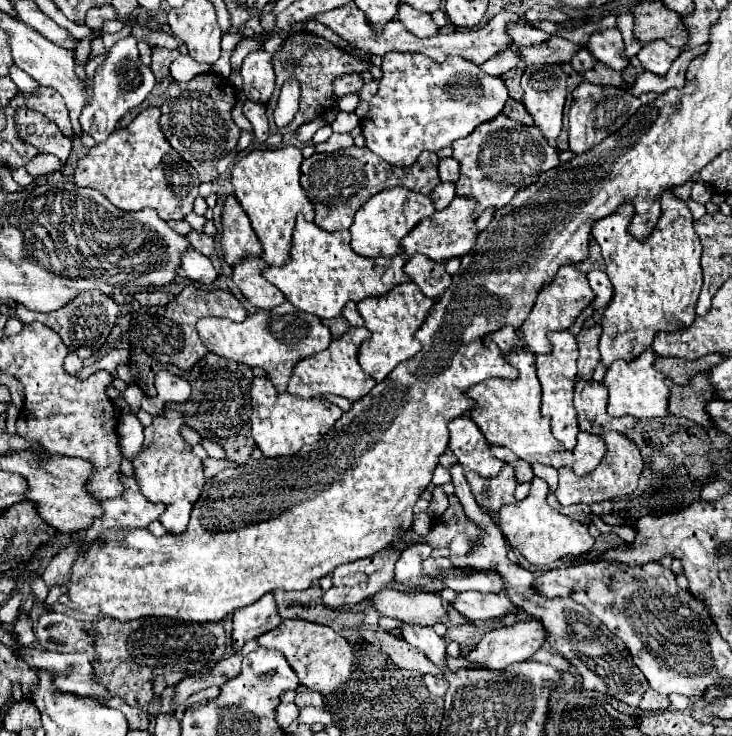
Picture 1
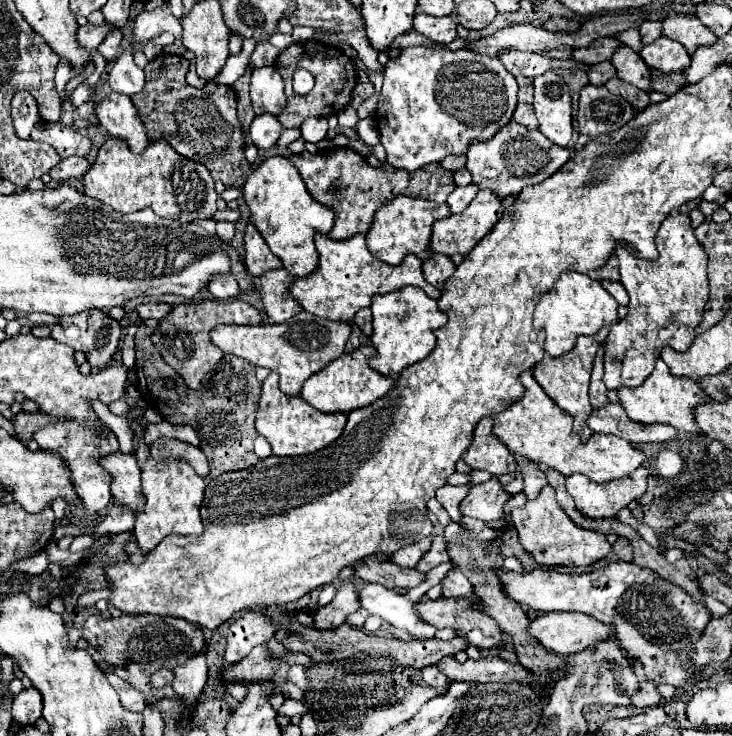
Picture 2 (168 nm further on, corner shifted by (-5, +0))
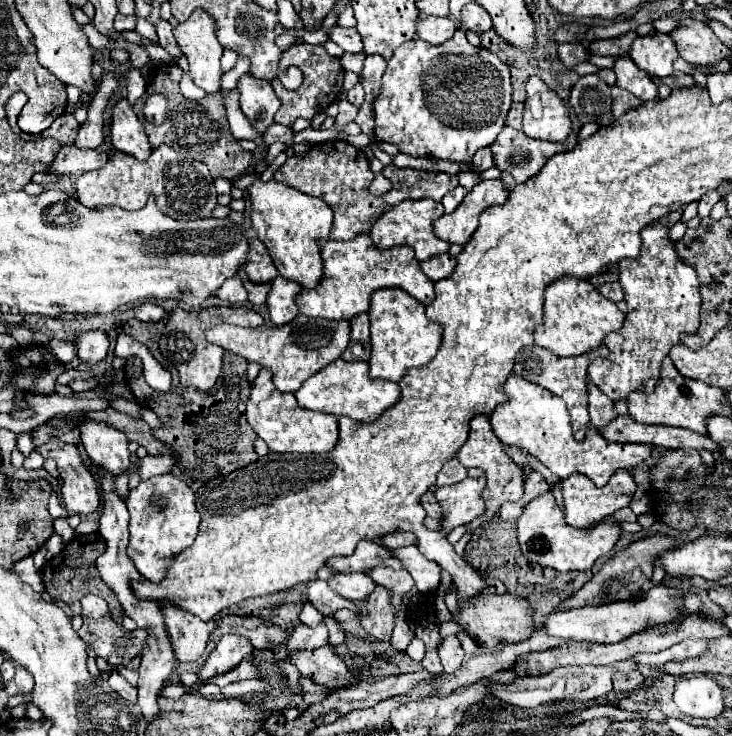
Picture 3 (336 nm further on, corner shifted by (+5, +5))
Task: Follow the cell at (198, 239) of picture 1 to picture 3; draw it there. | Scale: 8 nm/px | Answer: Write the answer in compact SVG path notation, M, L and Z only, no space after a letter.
M242 268L238 270L238 276L240 276L242 282L246 284L248 300L250 300L252 304L264 304L264 302L266 302L266 294L268 294L270 288L266 288L266 284L254 284L254 282L250 282L248 276L246 276L246 272L244 272Z

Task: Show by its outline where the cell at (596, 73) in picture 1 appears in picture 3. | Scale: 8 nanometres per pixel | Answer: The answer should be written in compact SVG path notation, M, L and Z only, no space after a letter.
M616 84L610 86L610 90L612 90L612 100L614 100L614 104L612 104L614 118L620 118L624 112L628 112L628 110L632 110L632 108L642 104L642 100L638 100L634 94L626 92L624 88L620 88Z

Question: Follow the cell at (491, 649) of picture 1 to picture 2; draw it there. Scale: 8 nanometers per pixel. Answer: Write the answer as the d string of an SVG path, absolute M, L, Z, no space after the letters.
M568 611L542 613L536 621L532 621L528 633L536 637L548 651L560 655L580 653L600 641L612 641L616 635L614 625L600 623L584 613Z

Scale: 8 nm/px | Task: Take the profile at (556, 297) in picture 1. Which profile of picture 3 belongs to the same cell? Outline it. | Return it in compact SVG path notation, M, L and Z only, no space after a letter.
M560 276L544 292L544 322L534 330L534 342L558 356L586 354L598 348L604 342L604 336L608 332L620 330L622 322L624 322L624 314L618 310L618 306L612 300L606 300L588 280L582 280L576 276Z

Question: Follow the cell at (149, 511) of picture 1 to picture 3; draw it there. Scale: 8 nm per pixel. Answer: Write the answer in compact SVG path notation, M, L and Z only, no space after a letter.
M82 422L80 432L82 432L80 438L86 456L94 464L104 468L112 476L120 476L128 472L130 450L128 450L126 434L102 422Z

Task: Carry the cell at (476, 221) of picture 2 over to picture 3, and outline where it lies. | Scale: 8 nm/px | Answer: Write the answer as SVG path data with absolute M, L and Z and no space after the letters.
M482 180L478 182L462 200L462 204L452 212L444 214L434 222L434 234L450 244L464 246L474 230L478 228L478 216L508 198L508 190L502 180Z

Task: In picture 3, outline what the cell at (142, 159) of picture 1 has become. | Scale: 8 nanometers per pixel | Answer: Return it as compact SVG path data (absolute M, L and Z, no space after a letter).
M166 144L154 148L150 158L144 162L120 150L108 150L108 162L102 168L84 172L76 180L76 198L88 208L116 204L124 210L140 210L146 206L150 196L154 196L162 214L174 216L176 220L196 220L212 214L218 194L206 164L192 158L182 158Z

